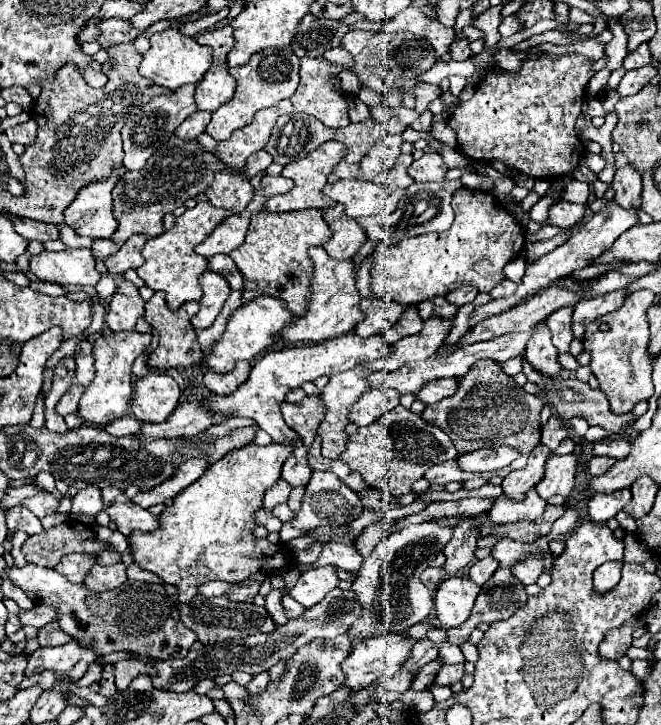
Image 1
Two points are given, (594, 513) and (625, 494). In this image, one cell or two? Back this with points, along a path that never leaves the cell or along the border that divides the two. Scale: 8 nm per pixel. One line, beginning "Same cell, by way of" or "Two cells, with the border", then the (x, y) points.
Same cell, by way of (611, 506), (625, 496)

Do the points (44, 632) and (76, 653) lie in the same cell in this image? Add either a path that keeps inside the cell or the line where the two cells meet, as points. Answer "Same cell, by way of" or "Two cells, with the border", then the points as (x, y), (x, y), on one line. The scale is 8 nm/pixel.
Two cells, with the border (41, 648), (58, 647), (61, 645), (66, 645), (67, 643), (70, 643), (74, 638)

